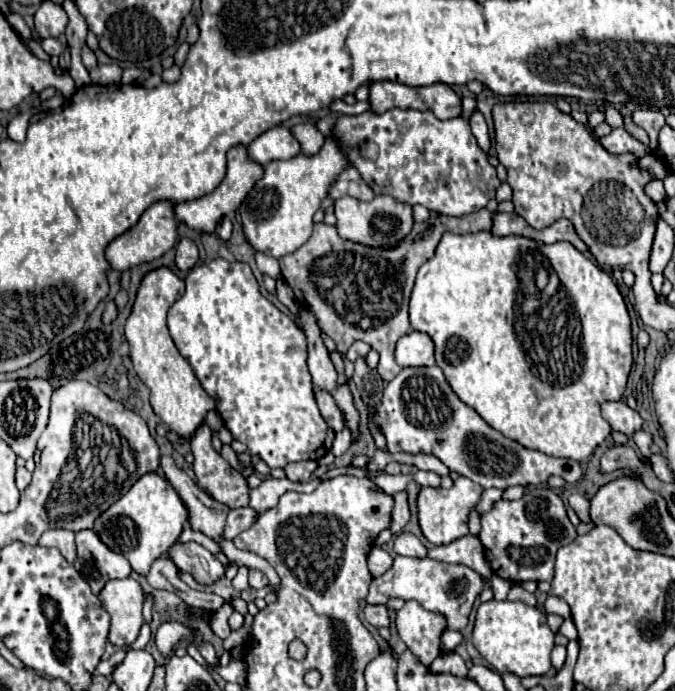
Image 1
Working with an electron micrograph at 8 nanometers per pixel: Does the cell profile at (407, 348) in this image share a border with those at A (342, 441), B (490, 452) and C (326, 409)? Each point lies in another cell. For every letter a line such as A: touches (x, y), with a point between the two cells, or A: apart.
A: apart
B: touches (418, 366)
C: apart

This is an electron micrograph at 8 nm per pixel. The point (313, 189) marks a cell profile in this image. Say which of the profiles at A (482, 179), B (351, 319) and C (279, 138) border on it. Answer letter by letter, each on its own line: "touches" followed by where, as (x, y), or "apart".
A: touches (340, 149)
B: touches (302, 245)
C: touches (281, 159)

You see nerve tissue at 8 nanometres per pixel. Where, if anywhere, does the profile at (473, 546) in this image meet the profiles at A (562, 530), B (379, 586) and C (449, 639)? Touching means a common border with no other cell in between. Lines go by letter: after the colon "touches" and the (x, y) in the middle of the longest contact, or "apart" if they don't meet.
A: touches (484, 555)
B: touches (459, 564)
C: apart

